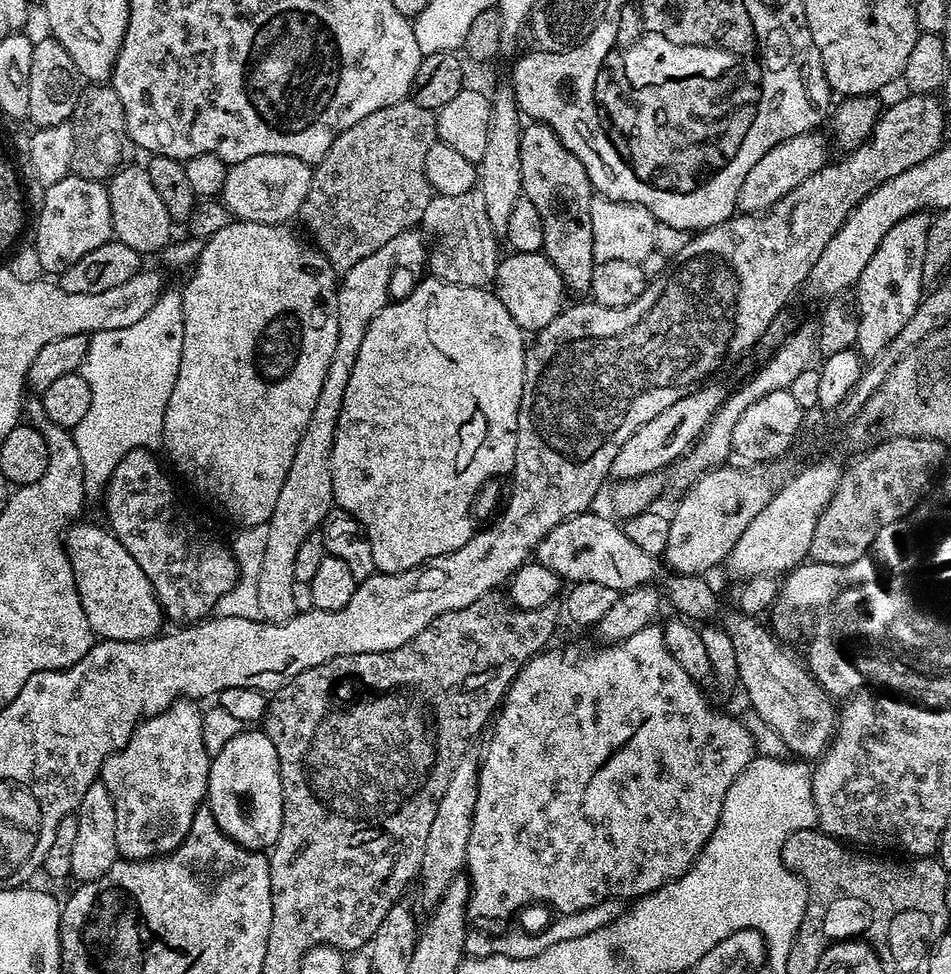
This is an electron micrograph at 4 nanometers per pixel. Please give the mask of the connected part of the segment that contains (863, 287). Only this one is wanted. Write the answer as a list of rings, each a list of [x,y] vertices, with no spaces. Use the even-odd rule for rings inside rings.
[[[921,210],[890,226],[890,230],[886,230],[886,238],[878,242],[878,250],[874,250],[874,258],[866,262],[866,270],[862,270],[862,274],[856,280],[854,348],[861,357],[881,356],[886,346],[894,342],[894,338],[898,338],[902,326],[906,326],[906,322],[910,322],[910,318],[918,310],[926,292],[922,262],[926,262],[926,234],[929,219],[929,213]]]

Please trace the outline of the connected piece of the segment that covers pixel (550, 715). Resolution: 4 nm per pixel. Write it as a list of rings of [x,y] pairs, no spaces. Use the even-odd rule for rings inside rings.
[[[649,626],[622,642],[597,649],[597,652],[584,652],[581,656],[575,656],[572,652],[563,656],[553,650],[539,652],[516,675],[495,713],[490,728],[492,737],[484,748],[484,758],[479,761],[478,796],[474,805],[473,824],[470,826],[466,861],[469,917],[480,915],[484,920],[500,920],[511,912],[511,916],[519,913],[533,902],[547,905],[556,914],[586,911],[606,899],[632,902],[657,892],[663,884],[677,880],[691,868],[710,834],[714,834],[714,826],[718,826],[726,790],[730,790],[730,786],[734,786],[734,778],[746,770],[750,759],[748,747],[751,749],[754,744],[751,732],[743,723],[731,720],[726,713],[708,709],[703,694],[698,690],[697,681],[692,680],[690,674],[678,666],[664,645],[663,627]],[[654,698],[664,698],[666,716],[664,724],[660,726],[660,730],[664,730],[664,740],[656,740],[656,720],[640,720],[642,706]]]

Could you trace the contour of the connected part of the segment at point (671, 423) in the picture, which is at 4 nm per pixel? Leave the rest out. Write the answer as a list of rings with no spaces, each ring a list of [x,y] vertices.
[[[708,382],[689,391],[682,398],[678,398],[674,406],[666,406],[662,414],[650,418],[650,422],[646,422],[637,432],[630,434],[630,438],[622,442],[622,450],[618,450],[610,466],[609,477],[616,482],[633,480],[638,476],[659,473],[659,468],[674,463],[680,455],[681,459],[703,435],[705,428],[712,423],[713,416],[726,399],[723,386],[712,383],[716,382]]]

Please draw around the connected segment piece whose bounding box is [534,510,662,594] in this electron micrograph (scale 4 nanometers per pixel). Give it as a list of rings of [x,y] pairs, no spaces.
[[[589,510],[554,526],[554,530],[550,530],[550,534],[540,540],[534,553],[535,559],[554,574],[558,574],[564,582],[598,582],[602,586],[610,586],[610,590],[618,594],[651,585],[656,571],[662,568],[661,561],[634,546],[634,542],[626,538],[623,527],[615,519],[607,520],[606,517],[595,516],[594,513],[595,511]]]

